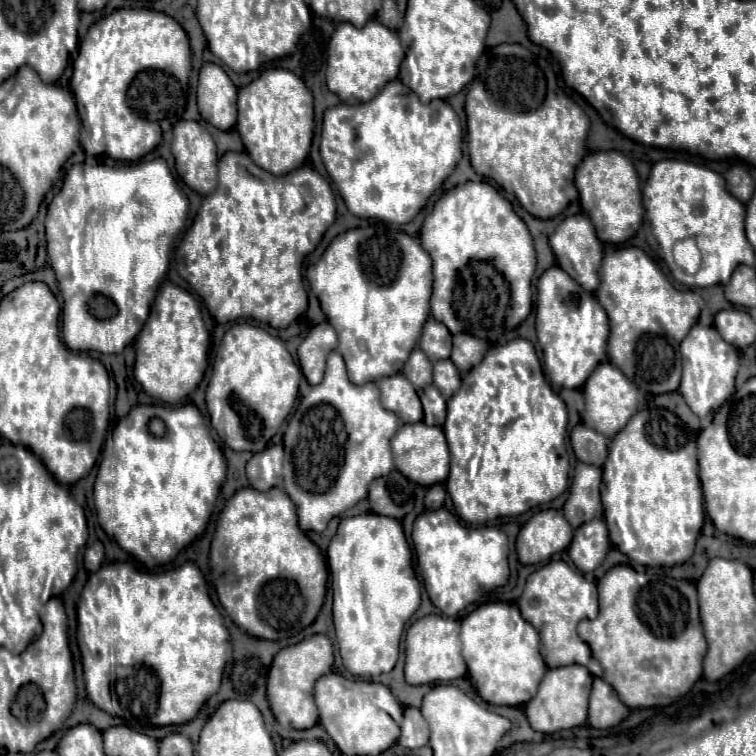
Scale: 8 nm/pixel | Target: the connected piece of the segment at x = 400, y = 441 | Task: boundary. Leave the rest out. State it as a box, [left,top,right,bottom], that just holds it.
[391,421,451,487]

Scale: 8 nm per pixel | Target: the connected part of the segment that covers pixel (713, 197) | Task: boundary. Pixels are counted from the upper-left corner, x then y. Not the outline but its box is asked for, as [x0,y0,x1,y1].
[643,159,755,287]

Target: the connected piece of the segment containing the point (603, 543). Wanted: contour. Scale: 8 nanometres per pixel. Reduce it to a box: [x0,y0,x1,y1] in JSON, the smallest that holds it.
[569,519,609,573]

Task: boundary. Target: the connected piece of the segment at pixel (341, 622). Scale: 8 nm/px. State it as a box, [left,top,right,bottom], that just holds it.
[327,513,421,679]

